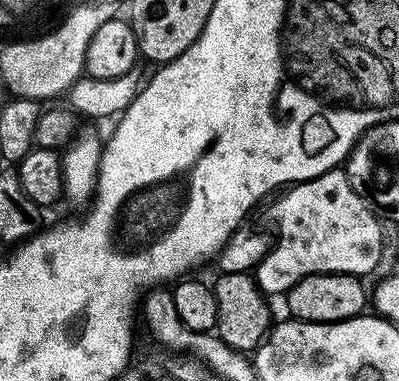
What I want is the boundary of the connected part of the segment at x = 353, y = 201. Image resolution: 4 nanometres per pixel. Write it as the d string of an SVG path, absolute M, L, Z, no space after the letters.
M334 169L323 173L314 179L307 179L299 183L292 184L284 192L285 196L277 203L277 235L275 231L275 238L272 240L271 246L267 254L263 257L263 261L255 269L255 278L257 281L257 288L267 297L284 296L290 291L293 286L299 281L303 281L303 277L311 277L312 275L356 275L358 277L366 277L381 263L381 223L377 220L378 212L374 210L370 204L365 202L365 199L359 194L355 193L355 189L351 189L351 181L345 176L344 170Z

